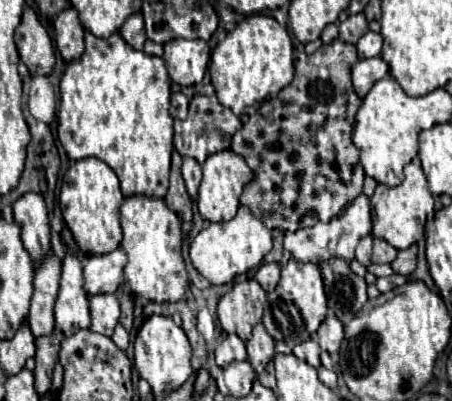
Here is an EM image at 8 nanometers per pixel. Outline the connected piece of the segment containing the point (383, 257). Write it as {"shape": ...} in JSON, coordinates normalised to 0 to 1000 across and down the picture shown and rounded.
{"shape":[[[827,596],[823,606],[823,656],[841,661],[863,661],[876,646],[876,621],[863,616],[850,596]]]}

